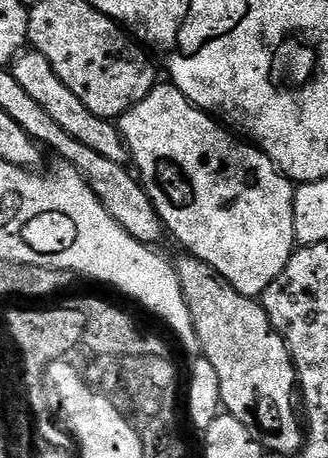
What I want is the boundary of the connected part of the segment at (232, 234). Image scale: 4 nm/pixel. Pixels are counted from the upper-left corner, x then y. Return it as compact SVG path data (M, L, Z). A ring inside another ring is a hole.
M173 83L162 84L155 84L147 97L140 99L136 107L129 109L120 118L129 160L132 165L134 161L133 168L146 194L152 199L169 236L171 233L183 245L182 249L187 254L210 264L236 291L250 298L261 298L268 283L272 283L272 279L284 271L296 248L295 186L261 149L239 139L210 114L203 113Z

